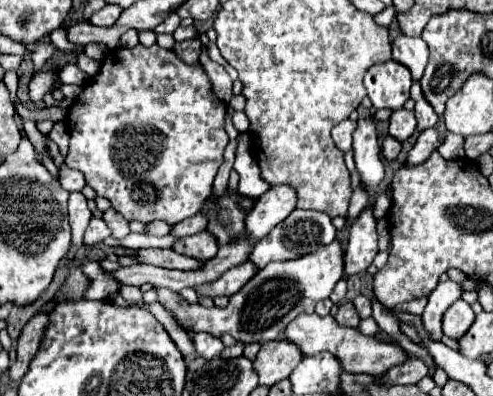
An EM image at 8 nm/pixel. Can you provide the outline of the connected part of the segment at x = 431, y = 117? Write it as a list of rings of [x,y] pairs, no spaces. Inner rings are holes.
[[[413,83],[411,87],[411,99],[415,99],[415,115],[417,115],[417,131],[425,131],[429,127],[435,127],[437,123],[437,113],[431,109],[431,105],[425,101],[423,97],[423,91],[421,91],[421,85],[419,83]]]

